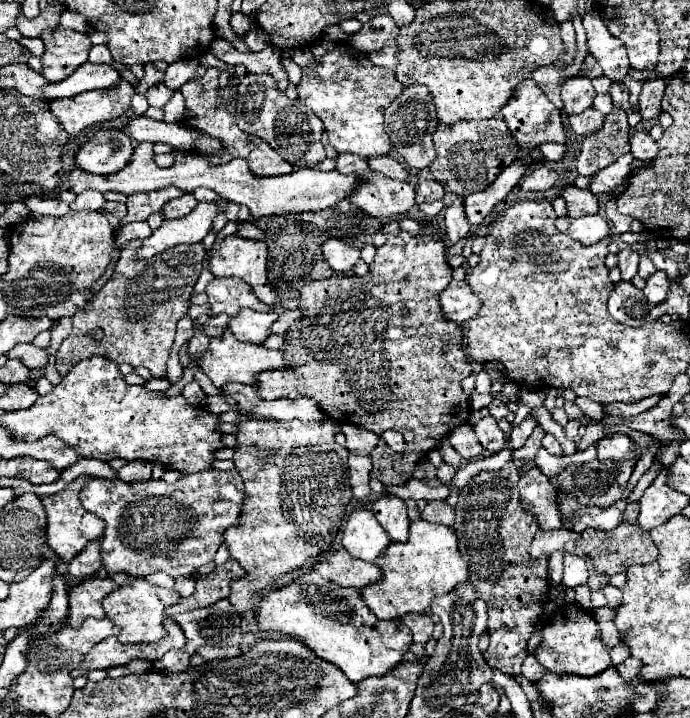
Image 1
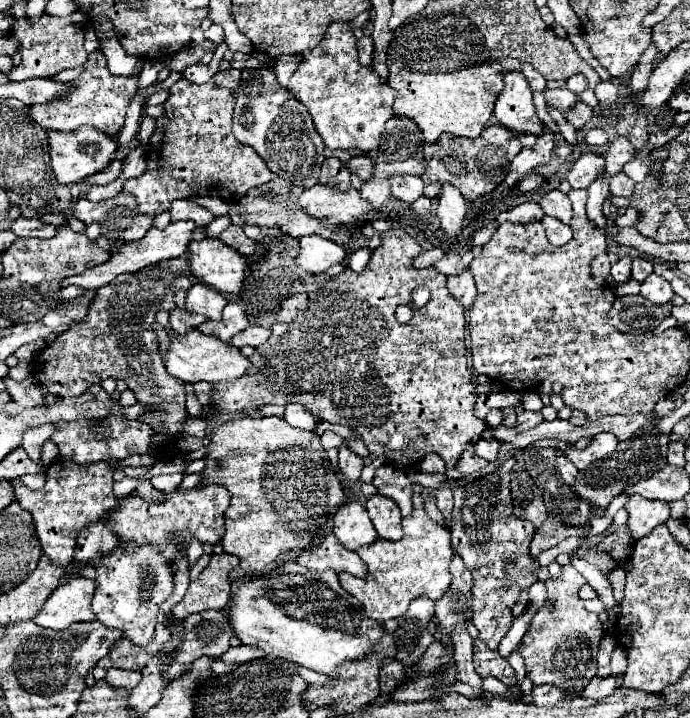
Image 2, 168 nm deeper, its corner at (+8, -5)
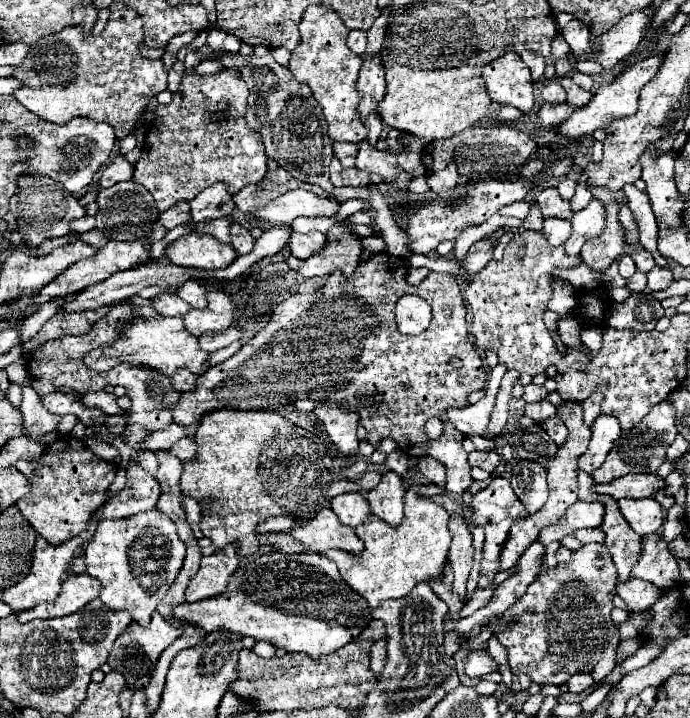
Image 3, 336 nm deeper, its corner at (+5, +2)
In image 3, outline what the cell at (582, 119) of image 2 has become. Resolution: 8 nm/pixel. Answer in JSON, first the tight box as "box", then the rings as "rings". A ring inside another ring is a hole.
{"box":[558,76,592,108],"rings":[[[564,76],[564,78],[560,78],[558,82],[562,84],[562,88],[564,88],[566,94],[568,94],[568,96],[566,96],[566,102],[568,102],[568,104],[572,104],[572,106],[576,106],[576,108],[582,108],[582,106],[586,106],[586,104],[590,102],[592,94],[586,92],[586,90],[582,90],[578,84],[574,84],[570,76]]]}

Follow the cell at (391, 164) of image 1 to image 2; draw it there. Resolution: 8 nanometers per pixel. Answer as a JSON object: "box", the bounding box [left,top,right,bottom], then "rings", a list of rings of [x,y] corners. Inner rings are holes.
{"box":[347,155,373,181],"rings":[[[365,155],[351,157],[351,161],[347,163],[347,167],[353,173],[357,173],[363,181],[369,181],[371,179],[371,173],[373,173],[373,161],[371,161],[371,157],[365,157]]]}

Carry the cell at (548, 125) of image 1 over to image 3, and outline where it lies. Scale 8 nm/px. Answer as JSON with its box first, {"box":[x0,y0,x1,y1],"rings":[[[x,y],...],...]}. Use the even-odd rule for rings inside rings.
{"box":[482,52,534,112],"rings":[[[506,52],[504,56],[486,64],[482,70],[482,78],[492,102],[512,104],[522,112],[532,110],[534,96],[530,70],[516,52]]]}

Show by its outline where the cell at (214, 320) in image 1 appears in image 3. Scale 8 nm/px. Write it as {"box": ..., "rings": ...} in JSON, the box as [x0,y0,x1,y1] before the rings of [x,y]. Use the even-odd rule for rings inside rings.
{"box":[152,294,190,316],"rings":[[[158,294],[156,298],[152,298],[152,306],[158,314],[164,314],[164,316],[182,316],[190,310],[190,306],[178,298],[176,294]]]}

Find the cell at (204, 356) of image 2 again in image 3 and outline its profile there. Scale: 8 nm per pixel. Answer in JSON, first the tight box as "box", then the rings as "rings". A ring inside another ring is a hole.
{"box":[84,314,210,376],"rings":[[[156,314],[152,318],[142,318],[138,316],[136,320],[132,320],[124,332],[118,336],[118,340],[114,344],[108,346],[100,346],[94,348],[90,352],[84,354],[84,364],[92,370],[110,370],[122,362],[130,364],[130,366],[142,366],[142,368],[150,368],[150,370],[158,370],[164,376],[172,376],[176,370],[186,368],[194,374],[204,374],[206,372],[206,360],[210,354],[202,352],[198,348],[198,338],[192,336],[190,332],[186,332],[182,316],[162,316]]]}

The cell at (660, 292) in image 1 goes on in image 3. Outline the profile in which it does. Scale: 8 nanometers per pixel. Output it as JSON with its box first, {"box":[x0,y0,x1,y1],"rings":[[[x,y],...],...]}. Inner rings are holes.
{"box":[648,266,672,290],"rings":[[[654,266],[650,272],[648,272],[648,288],[650,290],[664,290],[672,284],[672,272],[670,268],[666,266]]]}

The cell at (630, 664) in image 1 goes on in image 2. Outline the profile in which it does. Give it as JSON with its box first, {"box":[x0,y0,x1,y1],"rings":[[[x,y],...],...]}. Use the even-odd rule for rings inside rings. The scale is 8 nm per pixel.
{"box":[583,675,617,699],"rings":[[[609,675],[609,677],[595,677],[583,691],[583,697],[589,699],[603,699],[609,697],[617,691],[617,677]]]}

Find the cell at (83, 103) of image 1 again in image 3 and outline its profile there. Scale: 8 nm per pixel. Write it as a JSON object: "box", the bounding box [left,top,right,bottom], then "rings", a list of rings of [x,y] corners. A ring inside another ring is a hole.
{"box":[12,6,168,140],"rings":[[[128,6],[110,12],[108,24],[98,36],[86,34],[80,26],[66,26],[66,30],[30,46],[26,60],[14,68],[12,78],[22,78],[24,84],[14,92],[14,98],[40,120],[66,124],[72,118],[82,116],[110,124],[116,138],[122,140],[146,112],[150,98],[168,86],[164,62],[146,58],[138,50],[138,44],[142,42],[142,18]]]}

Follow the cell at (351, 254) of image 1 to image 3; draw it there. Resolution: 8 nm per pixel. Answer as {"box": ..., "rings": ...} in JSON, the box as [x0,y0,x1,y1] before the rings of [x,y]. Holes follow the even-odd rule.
{"box":[288,232,326,260],"rings":[[[292,232],[290,240],[288,240],[288,248],[294,258],[306,260],[310,254],[318,252],[324,246],[324,242],[326,242],[326,236],[320,232],[310,232],[310,234]]]}

